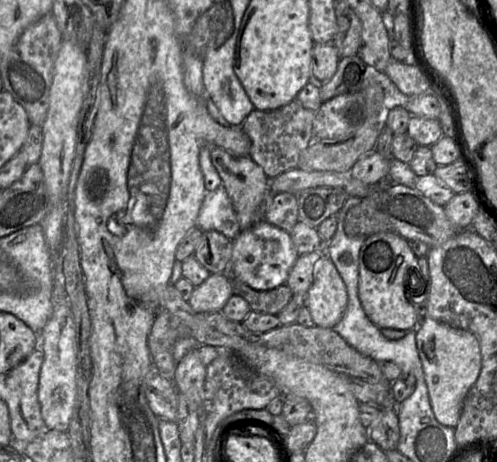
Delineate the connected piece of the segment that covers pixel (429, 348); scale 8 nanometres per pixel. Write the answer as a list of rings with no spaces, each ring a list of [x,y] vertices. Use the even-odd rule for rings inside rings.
[[[427,315],[416,333],[416,345],[428,387],[430,404],[437,421],[455,428],[463,403],[481,371],[481,349],[477,337],[461,328],[429,318]]]

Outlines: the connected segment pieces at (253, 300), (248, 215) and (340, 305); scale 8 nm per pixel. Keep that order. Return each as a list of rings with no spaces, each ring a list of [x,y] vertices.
[[[233,279],[233,289],[234,294],[240,295],[249,303],[252,311],[272,315],[279,314],[294,296],[286,284],[272,290],[258,291]]]
[[[218,146],[211,147],[211,161],[231,199],[241,231],[249,228],[261,218],[264,207],[271,199],[270,179],[249,156],[236,156]]]
[[[323,255],[314,265],[313,282],[306,293],[316,326],[333,328],[343,318],[348,304],[347,288],[333,261]]]

